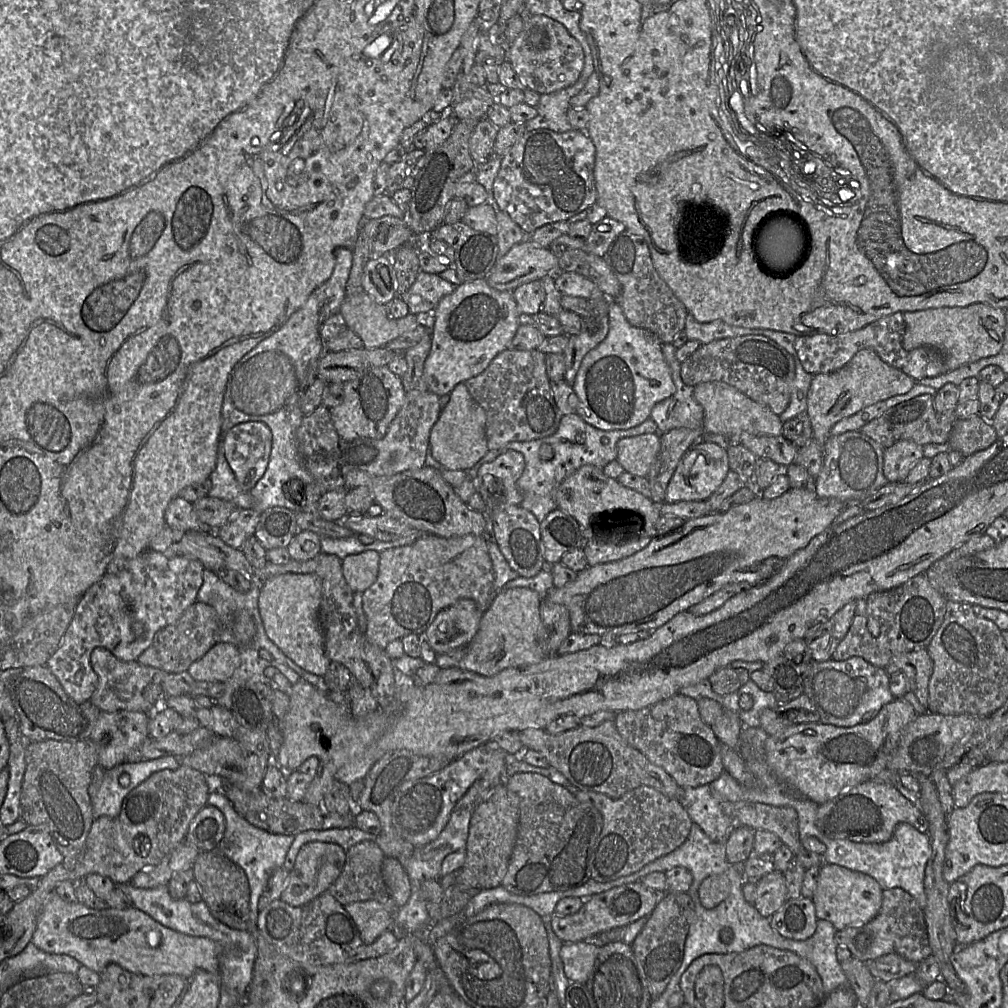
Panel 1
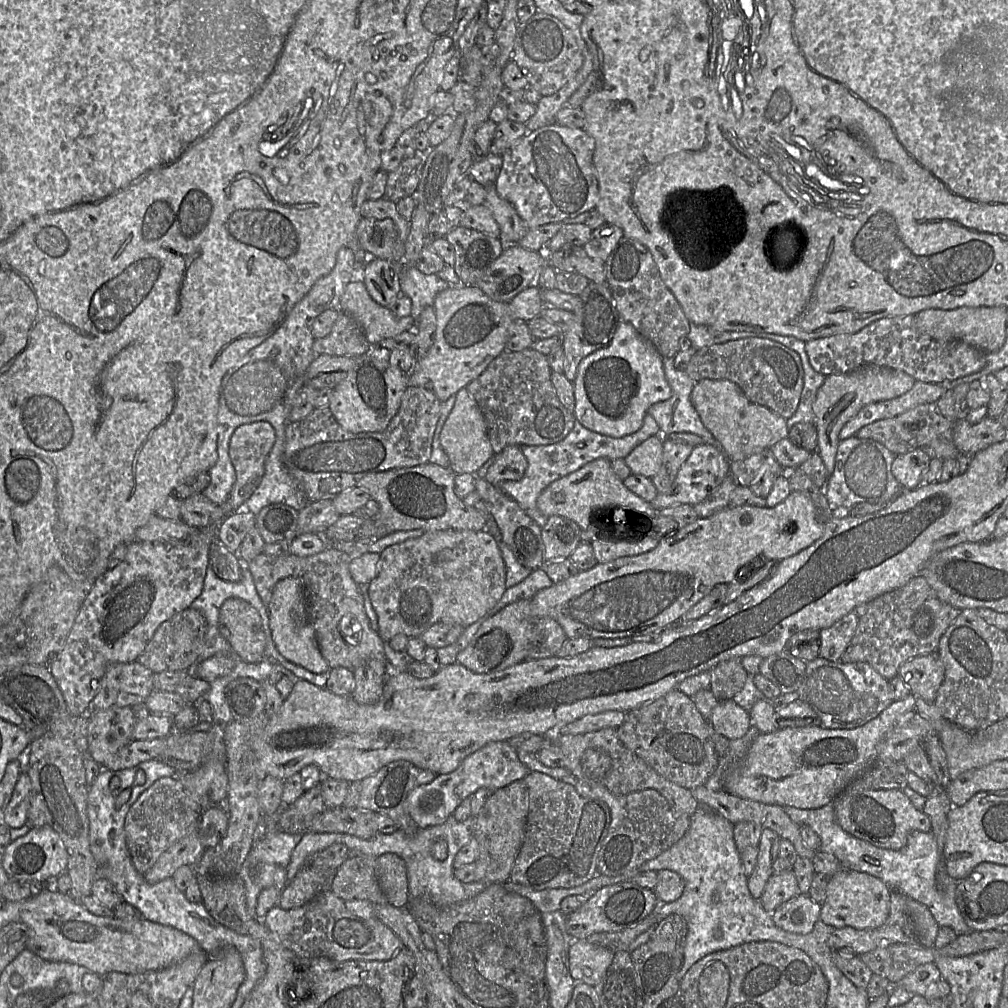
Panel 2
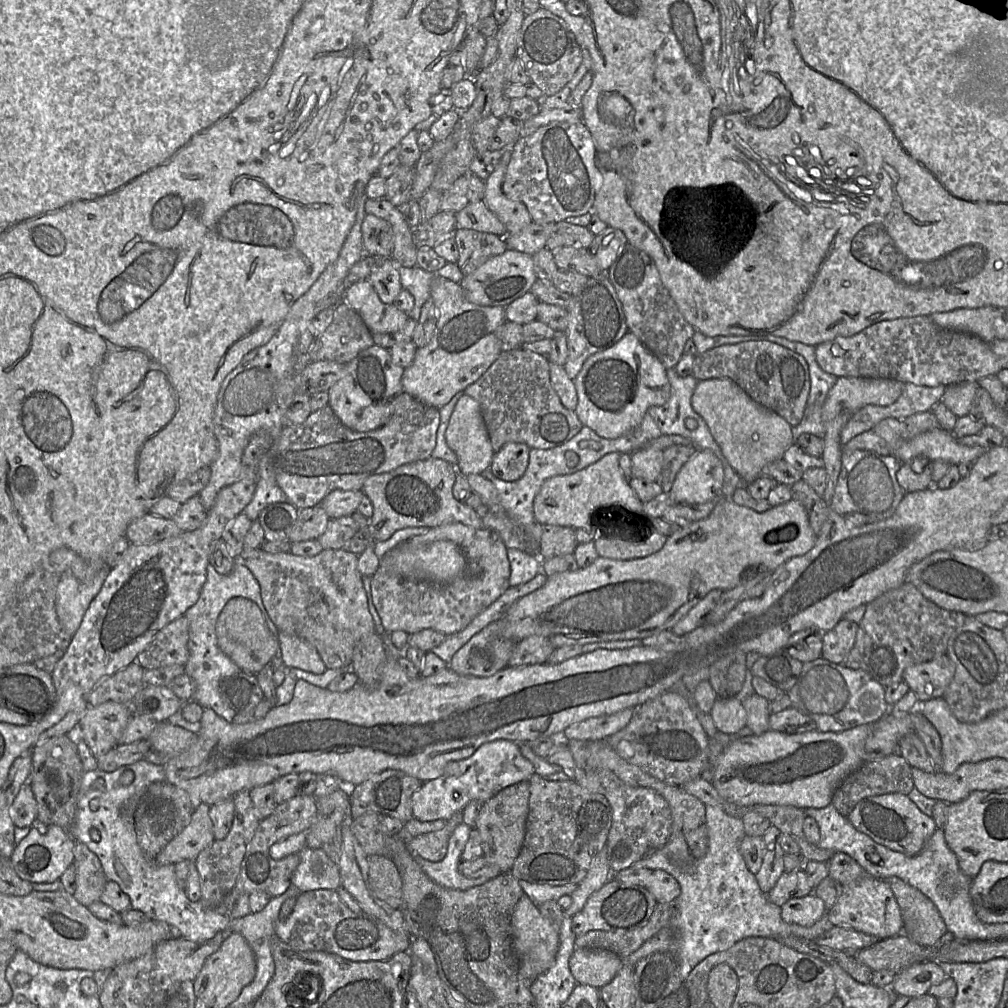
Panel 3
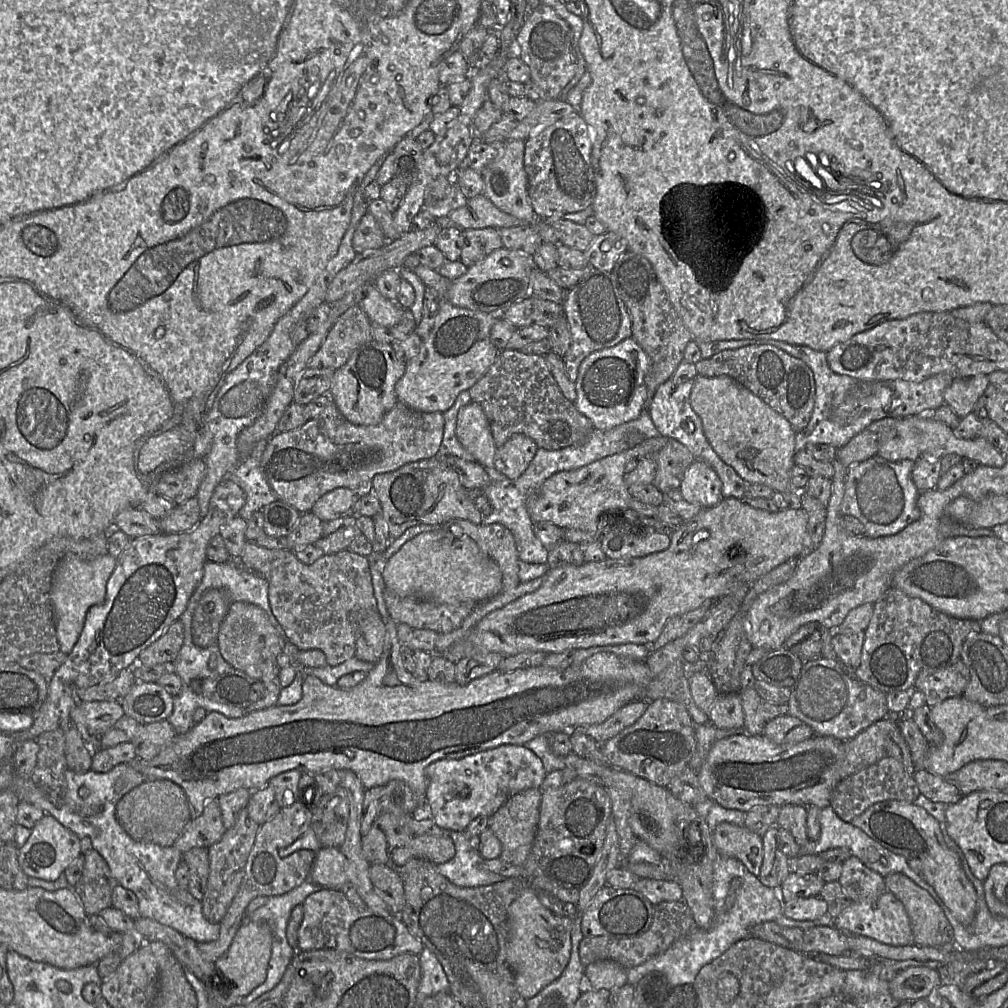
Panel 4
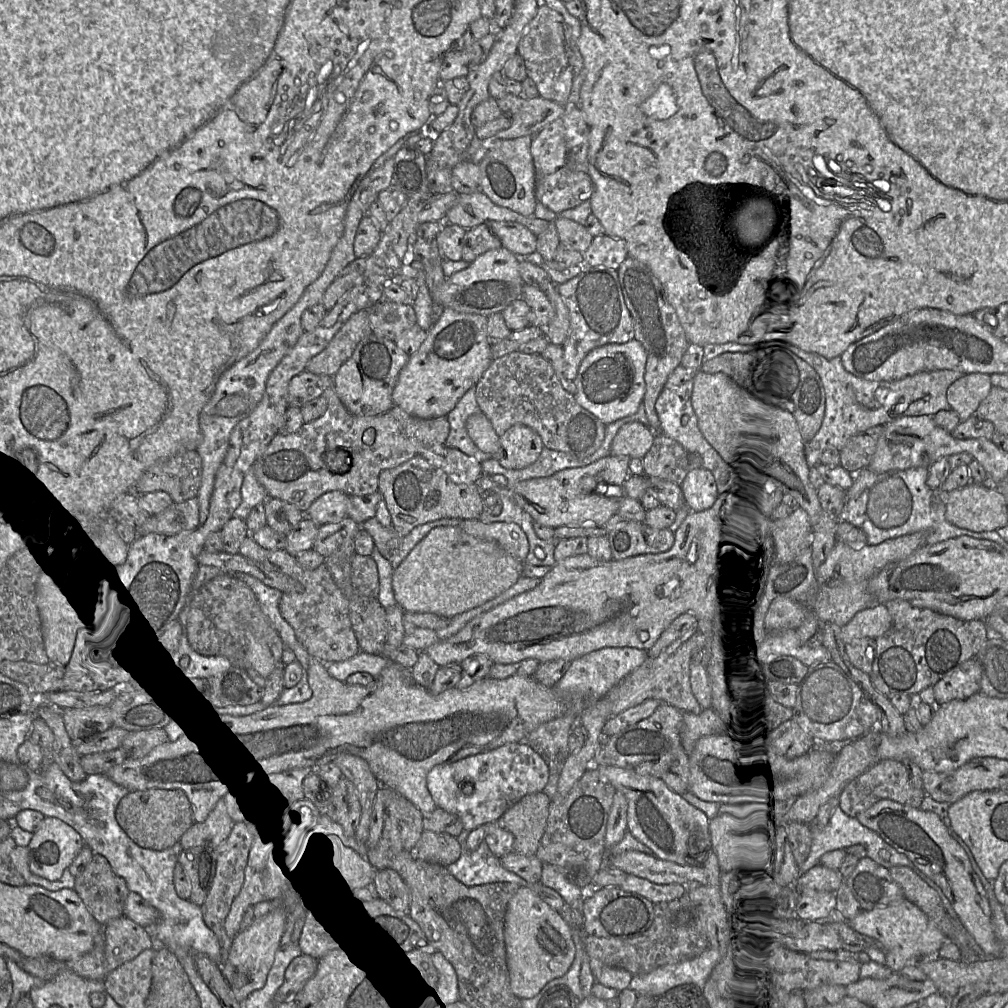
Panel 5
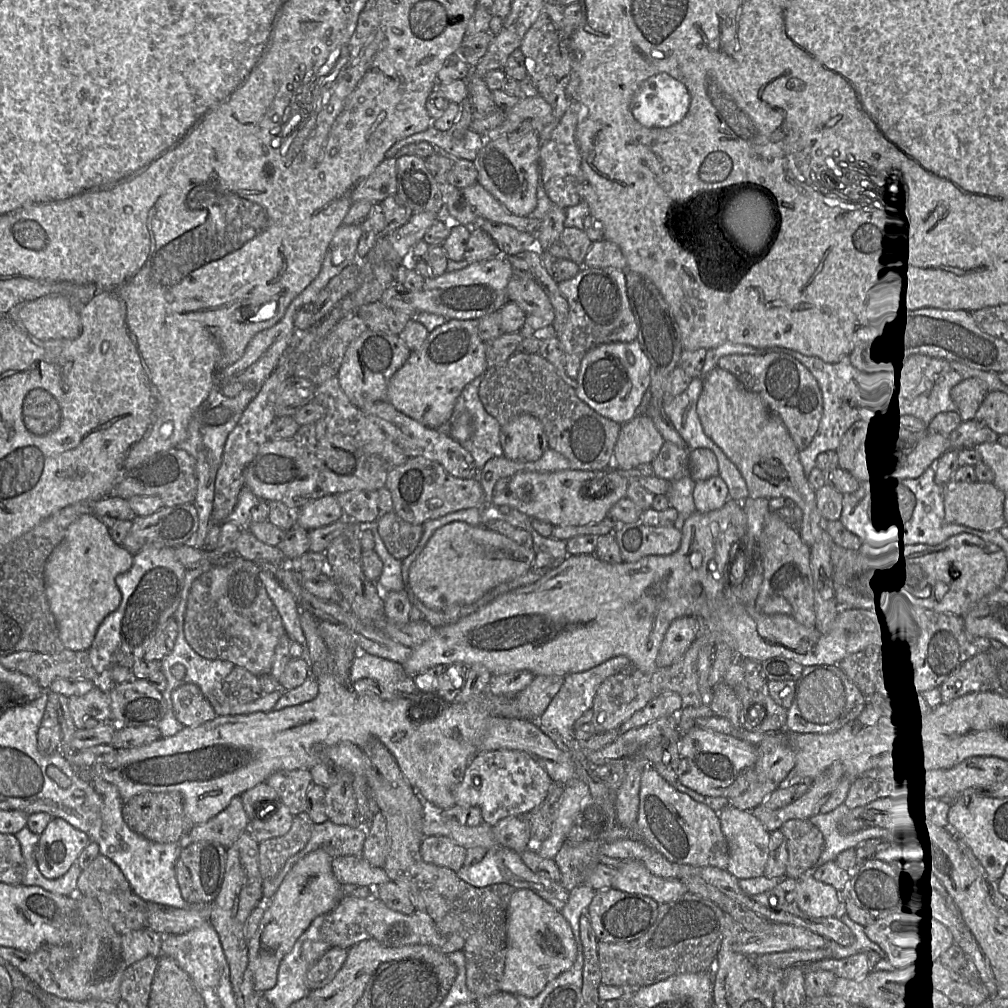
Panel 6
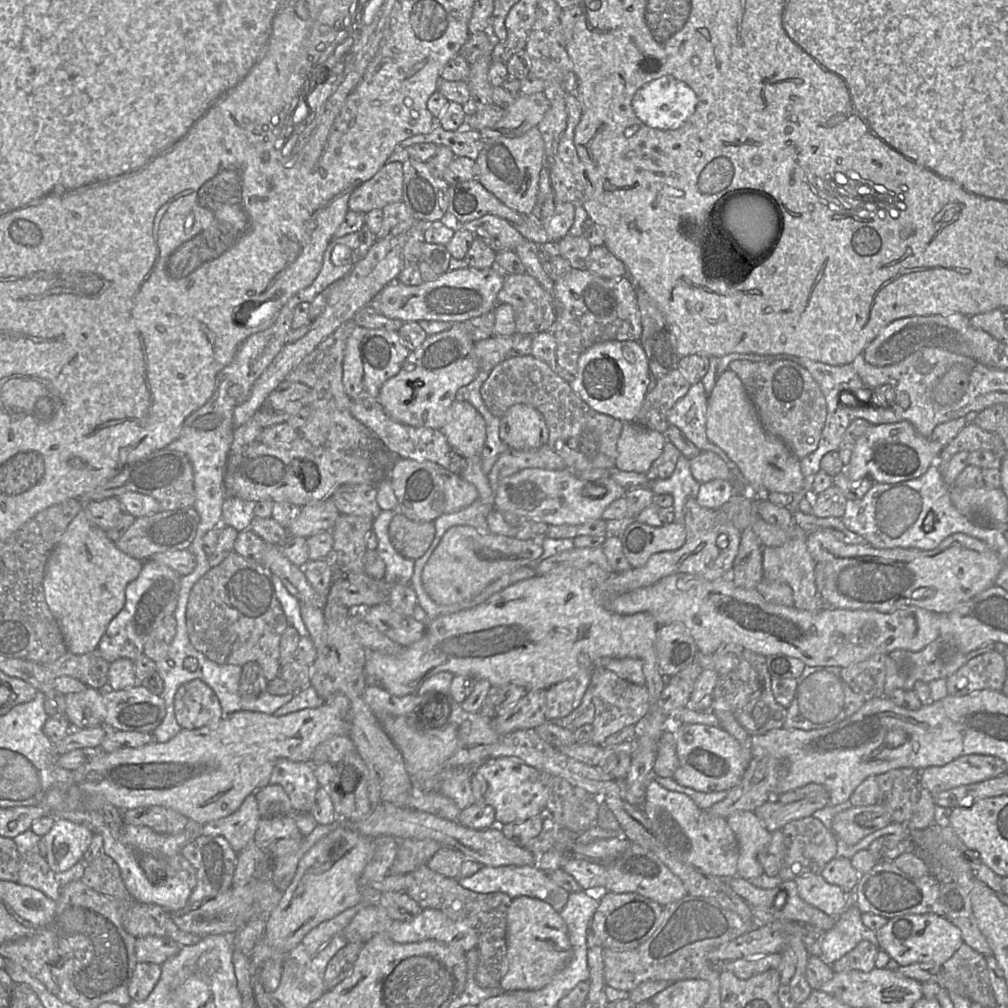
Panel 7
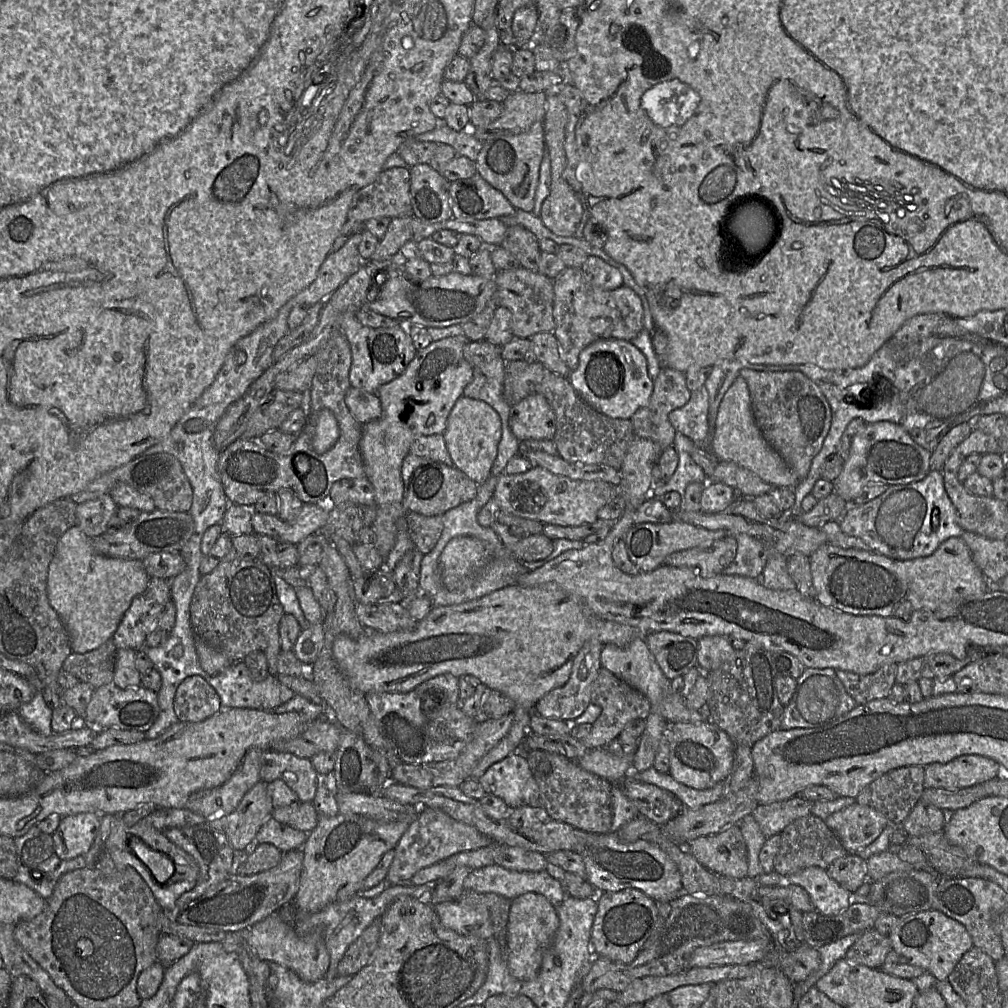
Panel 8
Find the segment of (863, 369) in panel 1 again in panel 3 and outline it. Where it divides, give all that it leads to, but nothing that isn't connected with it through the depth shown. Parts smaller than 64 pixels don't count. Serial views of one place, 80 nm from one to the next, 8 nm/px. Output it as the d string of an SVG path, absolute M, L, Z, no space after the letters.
M839 377L830 389L822 408L822 421L825 426L824 450L821 459L828 475L824 500L830 504L841 471L842 445L840 433L851 416L866 405L886 406L894 403L902 394L904 383L890 378Z

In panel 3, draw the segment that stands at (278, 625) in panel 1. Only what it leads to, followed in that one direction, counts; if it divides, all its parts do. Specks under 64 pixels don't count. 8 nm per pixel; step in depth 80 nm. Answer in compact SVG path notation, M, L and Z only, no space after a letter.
M278 631L279 655L287 668L299 668L314 674L322 674L327 667L319 652L308 641Z

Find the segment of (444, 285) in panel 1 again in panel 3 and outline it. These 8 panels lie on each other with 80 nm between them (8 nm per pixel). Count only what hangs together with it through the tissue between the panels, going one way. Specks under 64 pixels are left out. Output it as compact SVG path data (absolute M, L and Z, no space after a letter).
M398 266L400 281L403 289L408 290L415 298L414 308L409 313L410 317L417 321L420 318L422 306L431 298L431 283L435 273L427 272L416 266Z

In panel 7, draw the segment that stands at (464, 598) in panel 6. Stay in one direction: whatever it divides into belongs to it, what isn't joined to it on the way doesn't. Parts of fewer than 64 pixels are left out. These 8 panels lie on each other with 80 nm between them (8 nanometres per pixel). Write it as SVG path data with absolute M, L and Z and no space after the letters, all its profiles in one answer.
M467 525L453 526L444 533L423 569L424 589L440 605L470 600L502 575L518 567L529 566L541 556L543 547L538 538L482 533Z

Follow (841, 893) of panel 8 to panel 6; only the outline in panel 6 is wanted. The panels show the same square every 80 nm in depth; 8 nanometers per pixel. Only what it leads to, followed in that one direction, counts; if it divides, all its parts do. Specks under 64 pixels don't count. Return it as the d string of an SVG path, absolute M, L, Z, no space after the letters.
M811 874L798 879L794 899L802 912L813 917L838 917L843 909L841 894Z

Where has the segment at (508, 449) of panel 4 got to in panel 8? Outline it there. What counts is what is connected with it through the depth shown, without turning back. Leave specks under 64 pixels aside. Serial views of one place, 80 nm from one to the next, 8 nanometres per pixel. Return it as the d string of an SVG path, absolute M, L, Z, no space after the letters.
M542 394L526 396L511 406L509 427L519 441L553 440L556 417Z

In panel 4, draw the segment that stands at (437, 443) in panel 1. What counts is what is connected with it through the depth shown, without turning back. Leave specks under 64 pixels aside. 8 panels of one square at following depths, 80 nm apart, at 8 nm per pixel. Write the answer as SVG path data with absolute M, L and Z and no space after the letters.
M471 401L457 415L456 436L462 446L483 467L493 467L497 447L482 407Z

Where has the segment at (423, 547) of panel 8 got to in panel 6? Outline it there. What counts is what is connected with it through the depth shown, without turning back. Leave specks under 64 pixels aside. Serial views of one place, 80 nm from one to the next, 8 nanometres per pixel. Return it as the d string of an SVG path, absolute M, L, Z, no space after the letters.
M394 511L381 514L376 525L387 550L399 560L404 560L416 549L423 535L422 525L408 523Z

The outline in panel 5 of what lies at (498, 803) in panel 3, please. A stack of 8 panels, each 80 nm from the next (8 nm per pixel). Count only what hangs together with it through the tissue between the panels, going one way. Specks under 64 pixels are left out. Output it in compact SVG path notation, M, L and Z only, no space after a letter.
M543 792L528 794L513 804L497 821L514 835L514 853L534 855L545 832L549 797Z

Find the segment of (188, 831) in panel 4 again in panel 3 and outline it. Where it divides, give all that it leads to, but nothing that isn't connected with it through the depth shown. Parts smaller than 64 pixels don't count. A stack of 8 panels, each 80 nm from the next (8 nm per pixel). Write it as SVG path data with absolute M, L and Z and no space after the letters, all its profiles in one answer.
M210 805L196 807L189 823L155 857L158 866L194 861L197 855L215 839L209 817Z

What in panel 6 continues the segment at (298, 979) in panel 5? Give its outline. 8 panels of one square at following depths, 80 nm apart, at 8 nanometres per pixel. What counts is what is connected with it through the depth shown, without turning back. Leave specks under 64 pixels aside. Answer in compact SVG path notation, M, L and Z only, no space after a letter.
M329 949L308 971L307 985L313 990L329 984L345 963L348 949Z

